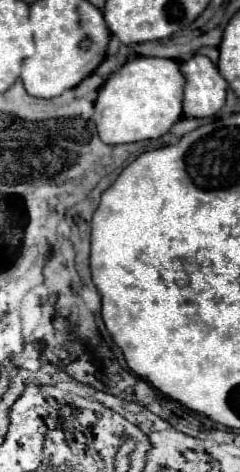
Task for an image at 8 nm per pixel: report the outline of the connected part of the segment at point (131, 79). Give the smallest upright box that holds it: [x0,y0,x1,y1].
[94,57,184,145]

